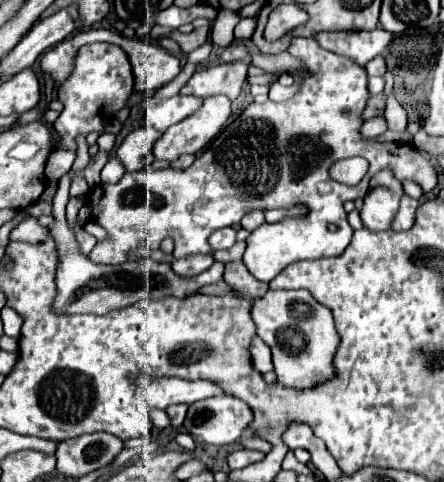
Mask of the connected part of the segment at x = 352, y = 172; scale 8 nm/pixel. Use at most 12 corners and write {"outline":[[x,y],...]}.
{"outline":[[362,157],[339,160],[330,177],[357,185],[368,171]]}

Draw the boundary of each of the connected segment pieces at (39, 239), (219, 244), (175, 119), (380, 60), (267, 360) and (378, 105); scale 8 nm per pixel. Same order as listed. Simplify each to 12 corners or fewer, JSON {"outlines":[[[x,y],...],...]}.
{"outlines":[[[36,217],[22,219],[10,241],[44,243],[48,227]],[[222,227],[208,237],[214,251],[228,249],[236,241],[232,227]],[[178,94],[144,107],[158,131],[180,123],[200,105],[200,97]],[[378,55],[366,63],[368,75],[386,73],[384,57]],[[252,341],[252,361],[260,373],[274,371],[270,347]],[[382,94],[370,96],[363,111],[364,121],[382,114],[385,107]]]}

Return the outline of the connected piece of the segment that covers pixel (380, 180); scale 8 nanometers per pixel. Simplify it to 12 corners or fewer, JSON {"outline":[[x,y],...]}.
{"outline":[[389,169],[369,184],[360,209],[370,231],[386,231],[404,193]]}

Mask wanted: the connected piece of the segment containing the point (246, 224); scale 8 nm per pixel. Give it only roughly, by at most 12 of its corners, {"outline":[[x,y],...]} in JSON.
{"outline":[[250,211],[242,217],[240,225],[254,231],[264,223],[262,211]]}

